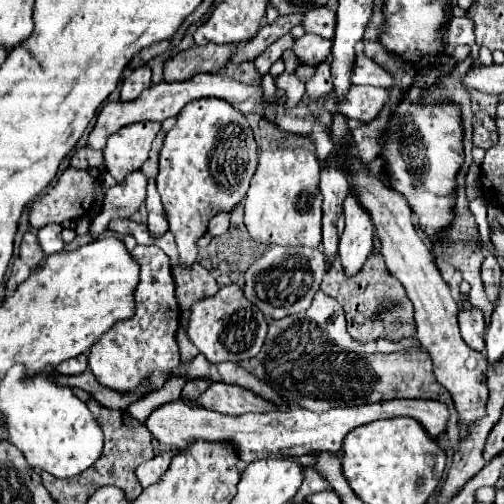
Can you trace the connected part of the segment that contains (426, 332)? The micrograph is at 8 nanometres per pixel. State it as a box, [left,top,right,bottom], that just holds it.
[346,150,488,434]

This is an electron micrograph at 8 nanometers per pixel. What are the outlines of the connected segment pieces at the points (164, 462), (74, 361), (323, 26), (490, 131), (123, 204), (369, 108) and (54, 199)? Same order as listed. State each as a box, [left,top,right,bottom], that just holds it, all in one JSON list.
[[136,450,178,488],[56,354,88,376],[304,6,336,38],[472,112,498,150],[90,170,146,236],[324,86,388,122],[30,168,100,228]]

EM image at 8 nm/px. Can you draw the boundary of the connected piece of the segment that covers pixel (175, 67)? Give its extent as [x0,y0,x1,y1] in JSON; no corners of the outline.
[164,46,234,82]

